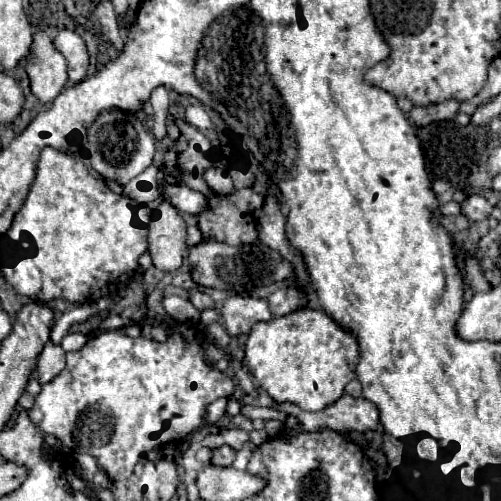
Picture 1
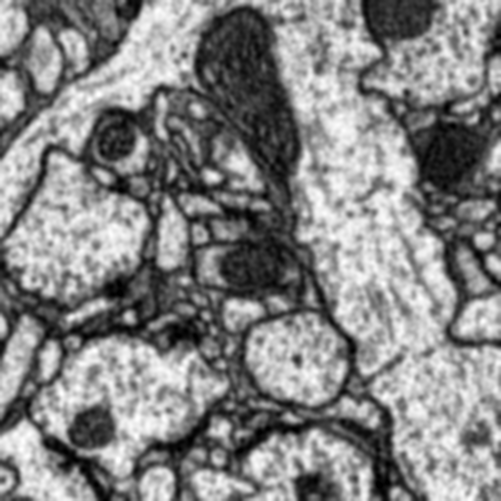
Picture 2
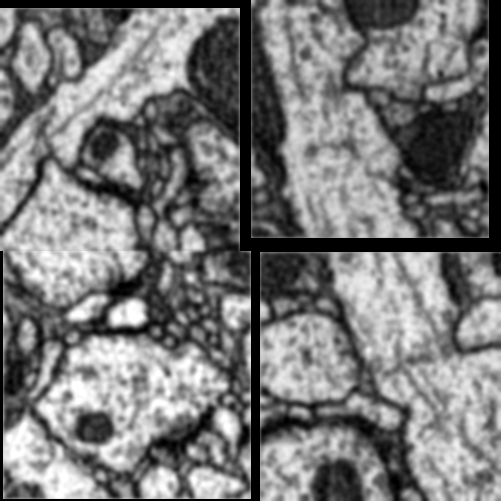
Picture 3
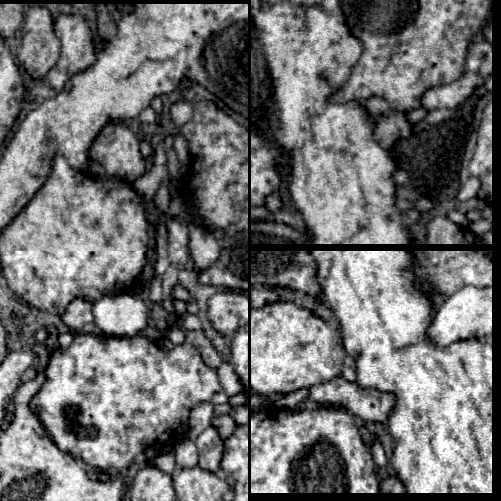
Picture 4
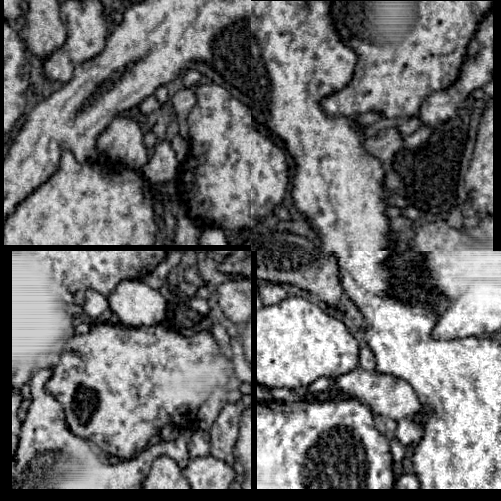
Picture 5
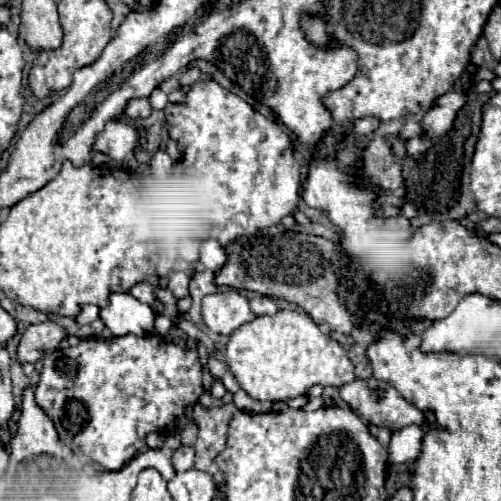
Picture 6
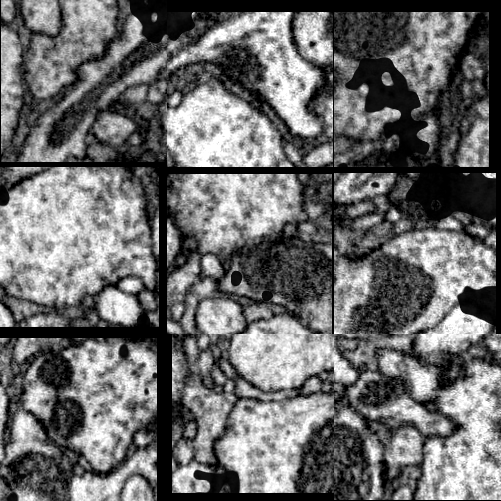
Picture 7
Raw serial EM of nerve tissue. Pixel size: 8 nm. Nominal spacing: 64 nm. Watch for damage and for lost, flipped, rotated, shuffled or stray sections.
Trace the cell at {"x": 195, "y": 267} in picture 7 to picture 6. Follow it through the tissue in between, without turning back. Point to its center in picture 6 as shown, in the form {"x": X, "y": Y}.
{"x": 178, "y": 285}

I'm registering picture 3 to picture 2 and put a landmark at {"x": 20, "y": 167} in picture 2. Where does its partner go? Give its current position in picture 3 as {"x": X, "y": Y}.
{"x": 9, "y": 174}

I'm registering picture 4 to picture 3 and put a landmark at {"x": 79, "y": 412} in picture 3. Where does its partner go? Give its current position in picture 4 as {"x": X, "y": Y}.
{"x": 73, "y": 414}

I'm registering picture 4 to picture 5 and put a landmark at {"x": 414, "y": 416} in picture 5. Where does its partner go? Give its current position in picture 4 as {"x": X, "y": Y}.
{"x": 398, "y": 421}

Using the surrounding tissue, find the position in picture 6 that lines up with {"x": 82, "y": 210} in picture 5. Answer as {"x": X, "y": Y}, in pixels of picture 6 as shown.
{"x": 79, "y": 216}

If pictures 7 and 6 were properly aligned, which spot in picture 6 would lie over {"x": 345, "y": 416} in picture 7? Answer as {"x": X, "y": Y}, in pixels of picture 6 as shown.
{"x": 345, "y": 417}

